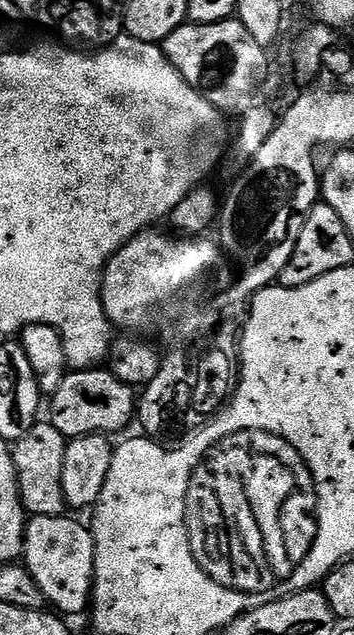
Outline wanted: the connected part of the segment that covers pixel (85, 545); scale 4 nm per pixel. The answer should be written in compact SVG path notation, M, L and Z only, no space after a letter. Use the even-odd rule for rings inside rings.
M30 517L25 528L23 551L23 565L29 569L29 575L35 580L35 584L39 584L46 603L62 615L81 614L84 610L86 613L93 596L93 532L86 523L84 526L69 517Z

